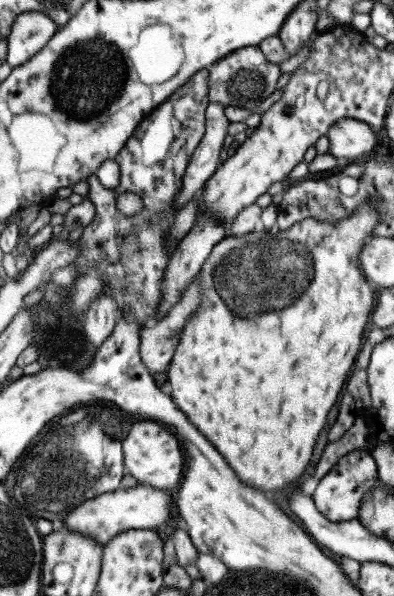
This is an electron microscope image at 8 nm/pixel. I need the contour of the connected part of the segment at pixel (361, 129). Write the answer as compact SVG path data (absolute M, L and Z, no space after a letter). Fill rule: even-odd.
M340 118L326 132L328 138L328 153L337 160L358 161L368 157L378 144L377 132L366 122L354 118Z

